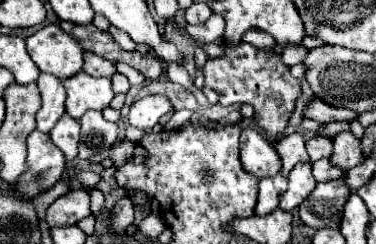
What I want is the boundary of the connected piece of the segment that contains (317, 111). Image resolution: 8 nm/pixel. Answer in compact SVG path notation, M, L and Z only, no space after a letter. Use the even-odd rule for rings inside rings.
M316 100L310 104L310 108L306 110L306 118L312 118L312 120L318 120L322 124L328 124L328 122L342 122L342 120L356 120L356 112L348 112L348 108L336 108L336 106L330 106L322 100Z

